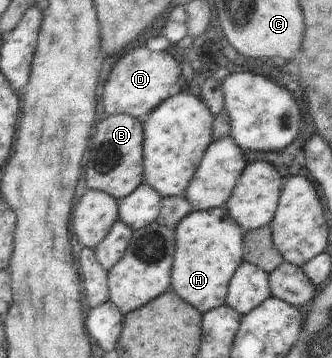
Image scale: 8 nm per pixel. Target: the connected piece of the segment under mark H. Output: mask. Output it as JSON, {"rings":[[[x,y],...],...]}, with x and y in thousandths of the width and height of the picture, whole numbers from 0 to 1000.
{"rings":[[[678,575],[563,598],[524,640],[530,693],[512,774],[515,813],[533,818],[569,852],[590,858],[608,877],[678,852],[690,788],[732,726],[738,648],[690,601]]]}

